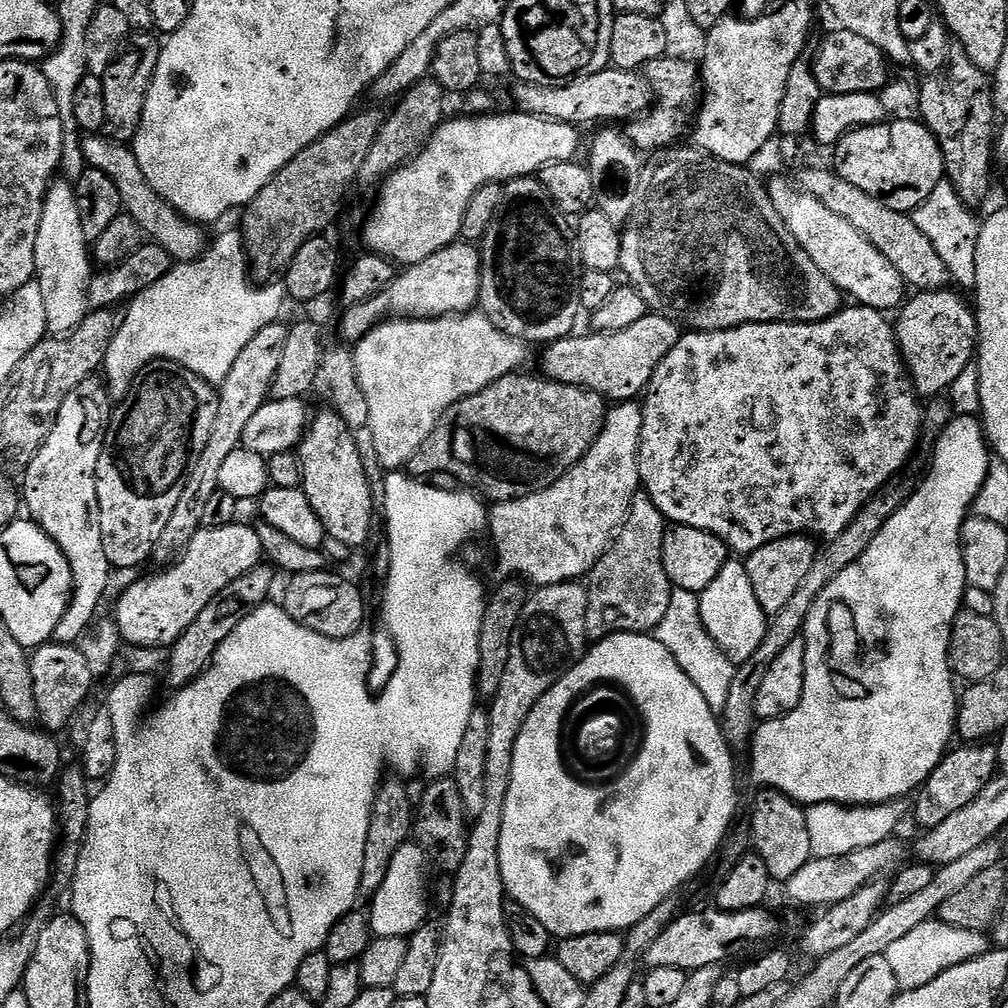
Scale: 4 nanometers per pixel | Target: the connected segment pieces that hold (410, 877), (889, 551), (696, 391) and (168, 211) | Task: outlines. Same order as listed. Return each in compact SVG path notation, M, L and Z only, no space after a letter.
M408 841L399 848L391 859L390 868L386 872L386 879L382 882L373 897L371 897L370 910L368 909L369 924L375 937L402 937L407 938L417 931L426 921L428 916L428 868L430 869L430 861L424 851L421 850L419 844Z
M957 415L946 426L946 430L940 433L940 439L935 441L934 448L936 453L932 456L932 465L928 468L928 477L921 482L908 497L901 508L893 514L886 522L886 526L882 526L882 530L878 530L878 534L874 538L874 542L870 542L870 550L866 550L866 554L862 554L862 558L858 558L858 562L854 562L854 566L846 566L846 570L842 570L842 574L838 574L838 578L834 578L834 582L830 582L830 586L826 586L826 590L822 590L822 594L818 594L818 602L814 602L814 606L810 610L810 614L804 623L802 639L804 649L806 650L806 678L804 679L804 693L802 694L802 702L798 702L798 706L794 706L794 710L790 710L790 714L786 714L777 720L763 721L757 727L750 745L750 753L752 752L752 776L760 783L759 787L764 790L781 792L786 794L792 800L801 806L811 806L813 804L847 804L849 806L867 806L870 804L887 804L889 802L899 801L899 796L911 797L926 781L930 778L932 771L940 765L940 759L943 758L945 752L949 751L950 745L956 736L956 709L958 707L958 688L952 685L954 681L954 673L948 658L948 647L950 646L950 638L952 637L952 623L956 620L958 613L962 611L964 603L964 590L968 587L968 579L966 578L966 566L962 558L962 546L960 545L960 531L964 525L964 521L968 519L972 512L972 504L976 501L978 490L982 490L982 482L986 482L986 474L988 473L988 462L990 459L990 445L984 435L983 423L975 415L960 416Z
M841 307L835 316L822 322L810 322L809 324L743 324L737 328L727 328L717 332L689 331L687 334L681 335L679 342L670 350L670 354L666 354L666 358L662 358L662 362L654 370L652 380L648 383L646 395L642 400L644 417L642 418L642 430L640 431L640 483L643 491L647 492L649 498L654 502L654 506L658 506L658 510L662 510L665 521L690 526L698 530L706 530L718 539L723 540L733 553L741 552L741 554L753 552L778 538L786 538L787 536L799 536L801 534L807 534L813 538L824 536L823 539L829 541L833 540L838 534L842 534L842 530L846 530L846 526L850 526L850 522L856 517L858 510L862 510L862 506L870 497L875 496L885 484L897 477L894 475L911 458L916 443L921 443L922 440L922 425L924 423L922 400L921 397L917 396L915 388L912 387L911 376L906 374L904 359L900 356L900 347L896 341L896 329L893 321L885 313L873 308L851 307Z
M88 134L83 137L84 158L89 168L97 168L102 170L102 174L106 174L106 178L110 178L110 182L114 182L114 186L118 186L118 194L122 198L122 209L130 218L134 218L134 222L140 227L141 233L151 243L162 246L162 250L166 250L166 254L170 254L173 261L181 264L189 264L191 260L197 260L198 257L204 255L206 251L206 239L204 240L205 229L197 224L195 220L187 220L181 216L180 211L174 206L170 206L164 201L159 194L149 186L146 182L146 174L142 174L142 166L138 166L138 158L135 151L127 144L119 144L113 140L109 140L103 134Z

